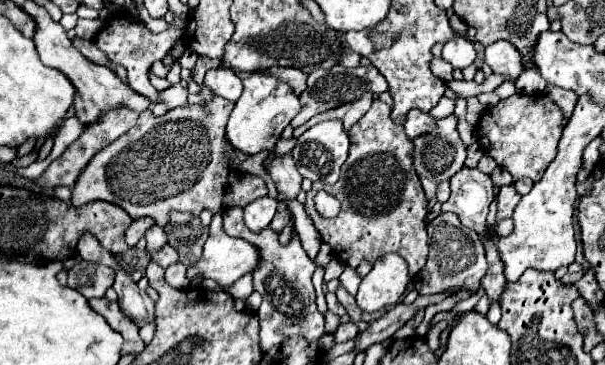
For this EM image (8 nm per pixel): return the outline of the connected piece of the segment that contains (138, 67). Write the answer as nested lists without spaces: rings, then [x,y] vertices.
[[[113,16],[109,22],[105,22],[101,32],[97,34],[95,44],[99,46],[99,50],[103,50],[111,58],[111,62],[117,62],[117,64],[127,68],[127,72],[129,72],[129,76],[127,76],[129,78],[129,86],[137,94],[149,98],[151,102],[163,102],[171,110],[177,108],[177,106],[185,106],[187,104],[188,90],[180,84],[175,84],[167,90],[159,92],[159,90],[153,88],[153,84],[151,84],[149,79],[149,73],[152,64],[159,58],[165,58],[167,52],[171,50],[171,46],[181,36],[183,36],[183,30],[179,30],[175,26],[167,28],[161,34],[153,34],[153,32],[149,32],[149,28],[145,28],[143,24],[139,24],[139,22],[135,22],[135,20],[127,18],[127,16]]]

